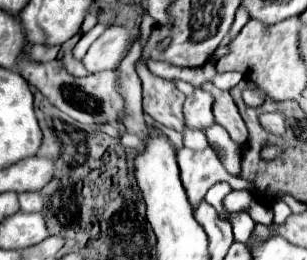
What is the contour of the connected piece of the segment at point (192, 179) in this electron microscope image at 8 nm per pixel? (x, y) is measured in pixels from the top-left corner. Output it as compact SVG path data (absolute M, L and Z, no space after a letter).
M187 147L177 149L177 163L181 171L181 181L187 191L187 197L191 205L195 207L205 193L219 181L226 181L233 190L246 190L257 194L251 182L239 177L233 177L225 171L219 157L211 147L205 147L201 151L193 151Z

